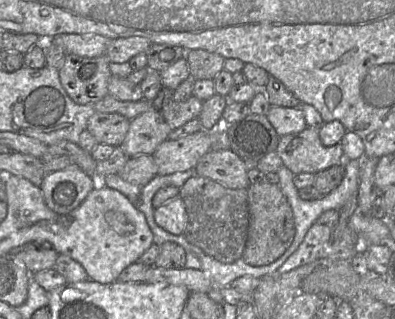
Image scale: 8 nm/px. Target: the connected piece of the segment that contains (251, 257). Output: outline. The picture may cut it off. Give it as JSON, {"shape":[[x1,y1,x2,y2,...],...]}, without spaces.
{"shape":[[259,182,248,191,249,228,243,260,252,266,269,265,279,259,290,247,295,236,292,208,279,185]]}

